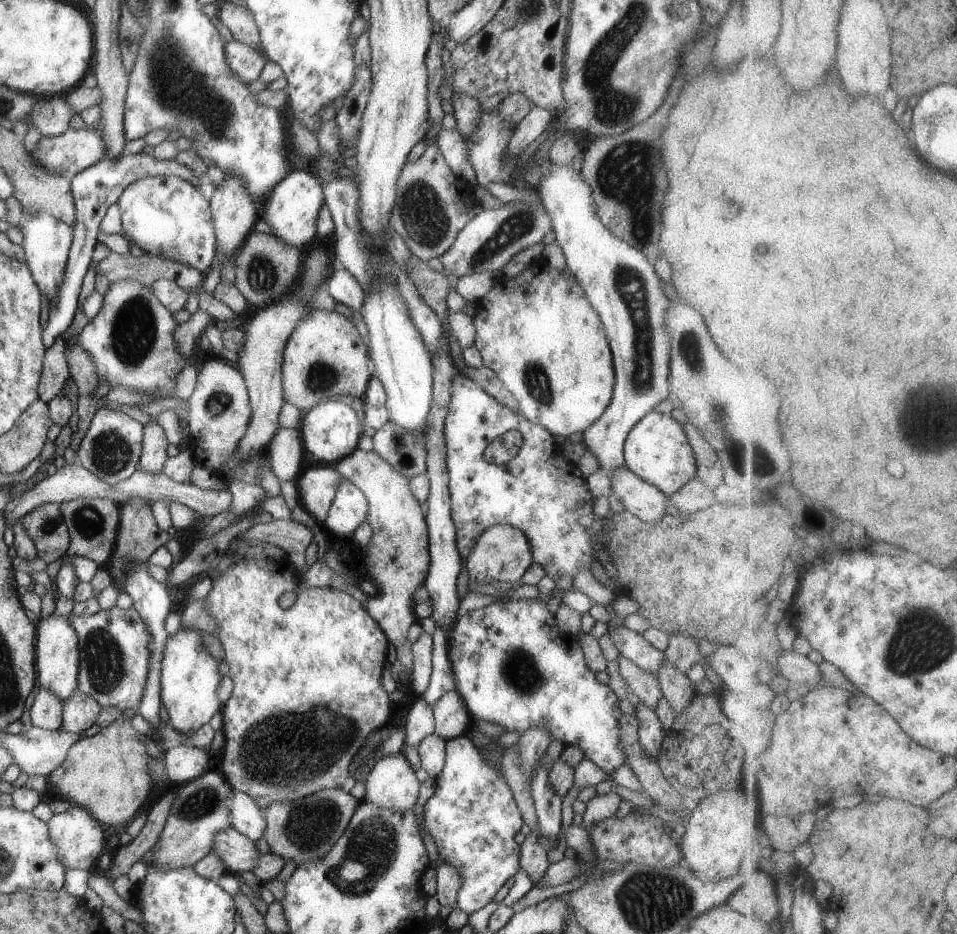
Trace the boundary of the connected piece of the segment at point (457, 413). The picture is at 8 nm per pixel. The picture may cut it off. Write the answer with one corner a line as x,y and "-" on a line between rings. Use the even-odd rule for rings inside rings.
456,365
457,373
451,380
451,397
444,423
444,438
447,446
447,469
451,496
451,517
455,524
456,544
460,556
466,560
474,550
478,537
491,526
508,525
520,529
528,539
534,562
545,570
551,579
566,576
570,580
580,570
590,570
596,557
593,541
599,540
606,551
605,534
612,527
612,512
605,518
594,514
596,497
588,489
586,477
580,472
578,464
558,454
554,435
539,424
530,422
520,412
502,406
502,401
488,395
482,387
462,373
-
517,430
522,433
523,443
520,452
506,464
490,464
482,458
488,443
501,433

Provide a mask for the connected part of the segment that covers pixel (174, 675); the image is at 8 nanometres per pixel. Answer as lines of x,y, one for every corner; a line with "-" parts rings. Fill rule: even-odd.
180,628
174,635
167,637
161,662
161,700
163,714
168,714
169,722
166,723
174,730
175,737
180,742
185,742
186,736
210,722
216,712
221,712
223,704
218,696
218,687
225,674
224,664
216,660
208,652
202,639
202,631

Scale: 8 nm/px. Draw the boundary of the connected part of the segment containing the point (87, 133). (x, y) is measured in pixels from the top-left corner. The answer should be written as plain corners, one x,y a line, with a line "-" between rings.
88,128
66,129
57,137
42,137
38,148
30,153
47,171
72,180
78,173
107,156
103,132

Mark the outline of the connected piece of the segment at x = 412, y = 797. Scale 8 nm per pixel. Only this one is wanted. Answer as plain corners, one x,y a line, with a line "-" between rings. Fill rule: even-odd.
404,753
379,758
364,783
364,801
402,812
413,808
421,785

